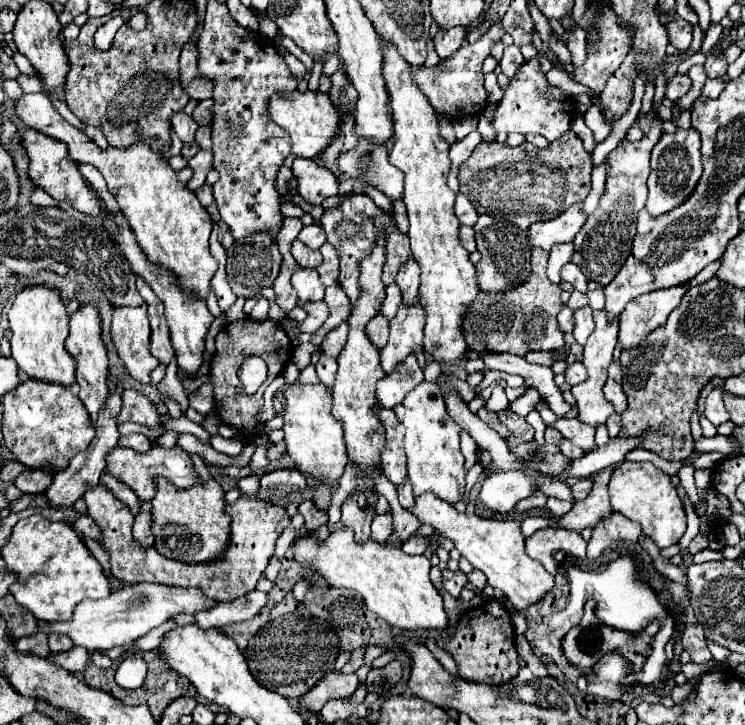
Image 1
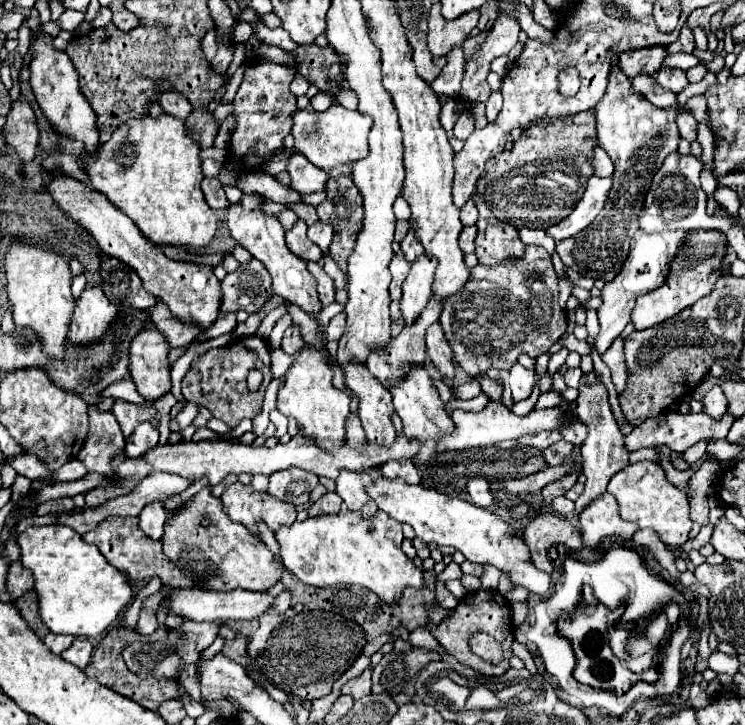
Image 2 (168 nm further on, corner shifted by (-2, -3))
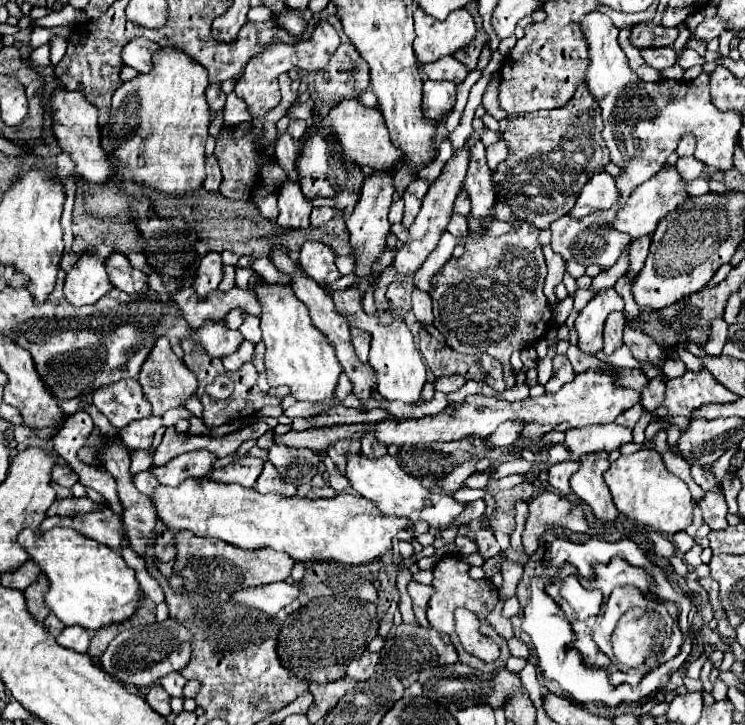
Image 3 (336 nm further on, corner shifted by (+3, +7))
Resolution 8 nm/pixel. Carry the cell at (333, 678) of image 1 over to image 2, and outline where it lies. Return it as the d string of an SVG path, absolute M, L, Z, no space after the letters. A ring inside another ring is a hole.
M365 669L359 677L347 681L341 691L341 695L351 695L353 699L361 699L369 693L371 693L371 669Z

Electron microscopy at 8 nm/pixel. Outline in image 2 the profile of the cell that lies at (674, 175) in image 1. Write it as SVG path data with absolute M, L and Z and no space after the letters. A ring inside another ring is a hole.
M673 151L655 173L649 193L645 197L645 207L639 217L639 227L647 233L661 233L671 229L711 229L713 219L707 215L707 193L701 189L699 173L701 161L695 155L681 155Z

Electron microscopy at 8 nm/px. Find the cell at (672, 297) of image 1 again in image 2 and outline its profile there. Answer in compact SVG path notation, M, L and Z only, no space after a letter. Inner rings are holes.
M697 231L695 235L691 235L683 247L683 251L679 251L679 255L675 257L675 263L671 263L671 275L667 279L667 283L663 283L663 287L641 295L633 307L631 313L631 323L635 327L635 331L643 331L649 329L653 325L663 323L665 319L671 319L673 315L681 313L685 307L693 305L695 301L699 301L703 295L707 295L717 277L721 275L721 259L727 253L727 241L725 235L719 231Z

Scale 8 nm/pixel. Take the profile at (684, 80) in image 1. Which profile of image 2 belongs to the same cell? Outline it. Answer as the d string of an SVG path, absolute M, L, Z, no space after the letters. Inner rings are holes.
M661 69L661 71L657 71L657 83L659 83L663 89L673 91L675 95L681 93L681 91L689 85L687 75L685 75L685 71L681 71L681 69Z

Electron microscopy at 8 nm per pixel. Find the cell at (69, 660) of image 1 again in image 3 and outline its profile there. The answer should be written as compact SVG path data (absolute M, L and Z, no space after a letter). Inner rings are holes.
M70 625L58 635L56 641L58 641L58 645L62 645L66 649L74 649L78 653L86 653L88 645L90 645L90 633L80 625Z

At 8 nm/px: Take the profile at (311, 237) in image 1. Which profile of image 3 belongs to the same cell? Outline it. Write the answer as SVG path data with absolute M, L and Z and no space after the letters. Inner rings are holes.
M314 207L312 209L312 215L310 215L310 223L318 227L318 225L328 223L334 215L336 215L336 211L332 207Z

